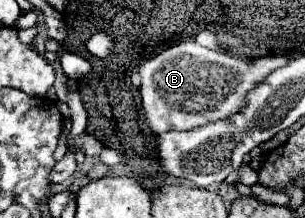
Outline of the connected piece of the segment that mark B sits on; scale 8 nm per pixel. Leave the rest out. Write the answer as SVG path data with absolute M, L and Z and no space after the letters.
M195 40L179 42L167 50L163 50L161 54L149 58L139 68L139 76L141 76L139 92L141 92L141 100L143 100L145 118L155 134L163 134L163 132L171 132L171 130L189 130L189 128L197 128L197 126L203 126L213 120L227 118L245 104L247 90L251 90L257 82L261 82L271 70L285 66L287 62L289 60L283 56L241 60L241 58L233 58L225 52L203 48Z

